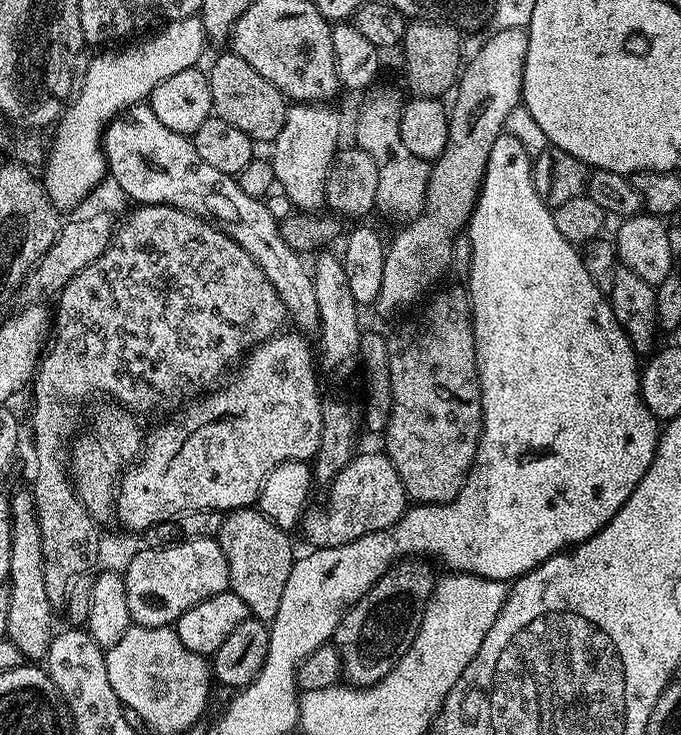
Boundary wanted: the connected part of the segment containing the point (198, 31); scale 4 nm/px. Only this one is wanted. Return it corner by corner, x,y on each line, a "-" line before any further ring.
199,15
169,20
156,30
145,40
133,39
128,42
133,44
97,51
81,92
71,101
69,108
67,105
63,109
52,140
50,136
50,147
42,168
44,189
57,209
75,209
104,179
108,172
108,157
104,154
104,129
108,127
108,121
117,119
135,104
147,101
154,86
158,86
158,82
166,82
170,74
179,74
181,70
190,70
201,63
200,55
209,39

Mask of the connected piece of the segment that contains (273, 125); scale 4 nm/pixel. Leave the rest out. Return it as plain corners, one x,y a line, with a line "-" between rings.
225,50
213,62
212,69
207,69
206,75
210,82
210,98
215,115
230,122
230,126
238,126
238,130
242,130
242,134
246,134
253,142
260,142
260,140
271,142
278,138
278,134
282,134
282,126
286,122
286,114
290,107
289,101
270,82
266,82
266,78
262,78
262,74
258,74
258,70
250,66
250,62
238,58
231,50

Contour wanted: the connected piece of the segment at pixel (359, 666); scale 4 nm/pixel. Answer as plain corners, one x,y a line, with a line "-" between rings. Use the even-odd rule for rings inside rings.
405,558
393,564
340,620
334,643
340,652
340,671
349,685
368,688
376,684
410,650
424,617
424,605
431,600
438,579
427,563
431,564
424,558

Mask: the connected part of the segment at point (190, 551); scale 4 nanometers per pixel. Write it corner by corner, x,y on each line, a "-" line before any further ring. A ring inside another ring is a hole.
216,538
181,539
164,547
141,547
122,575
126,586
126,606
132,615
132,623
141,628
167,628
175,625
176,619
186,614
190,606
198,606
198,602
214,594
229,591
226,554
222,554
222,546

